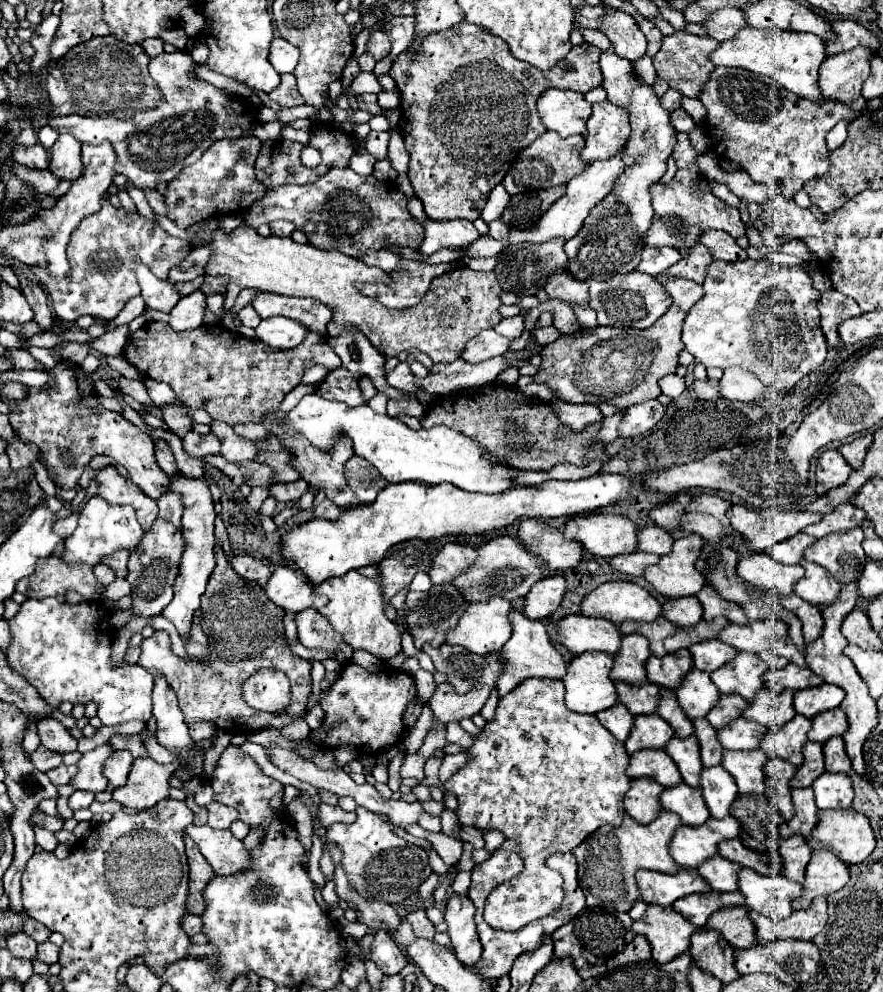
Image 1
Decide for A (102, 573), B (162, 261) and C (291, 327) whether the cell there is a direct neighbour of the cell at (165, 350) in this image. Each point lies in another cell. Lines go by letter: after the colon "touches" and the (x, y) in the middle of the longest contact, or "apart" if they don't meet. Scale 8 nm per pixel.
A: apart
B: apart
C: touches (296, 345)

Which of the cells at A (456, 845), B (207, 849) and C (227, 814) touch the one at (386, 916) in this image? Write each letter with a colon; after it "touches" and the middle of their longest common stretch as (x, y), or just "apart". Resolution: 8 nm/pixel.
A: apart
B: apart
C: apart

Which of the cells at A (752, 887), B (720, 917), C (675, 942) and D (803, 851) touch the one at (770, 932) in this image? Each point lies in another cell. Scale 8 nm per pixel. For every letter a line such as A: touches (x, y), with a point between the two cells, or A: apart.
A: touches (769, 916)
B: touches (753, 924)
C: apart
D: apart

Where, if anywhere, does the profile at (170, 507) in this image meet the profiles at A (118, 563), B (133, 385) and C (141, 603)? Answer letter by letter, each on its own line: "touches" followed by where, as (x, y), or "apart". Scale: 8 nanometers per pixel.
A: apart
B: apart
C: touches (169, 523)

